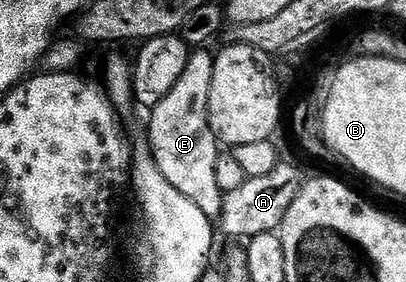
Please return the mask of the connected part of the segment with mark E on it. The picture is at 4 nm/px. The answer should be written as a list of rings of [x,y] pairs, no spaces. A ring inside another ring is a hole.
[[[196,50],[189,55],[186,70],[182,70],[182,78],[174,85],[174,90],[162,98],[150,109],[152,116],[148,120],[148,144],[152,160],[158,166],[162,178],[178,190],[178,194],[186,194],[202,214],[209,218],[219,217],[222,210],[224,194],[218,190],[218,181],[214,175],[214,162],[218,162],[218,154],[222,150],[208,117],[210,102],[210,78],[212,77],[213,53],[208,50]]]

